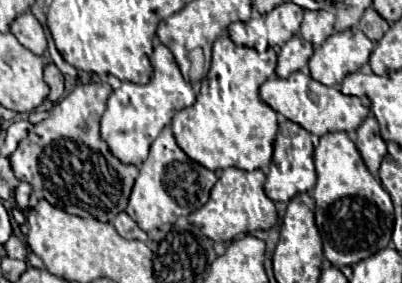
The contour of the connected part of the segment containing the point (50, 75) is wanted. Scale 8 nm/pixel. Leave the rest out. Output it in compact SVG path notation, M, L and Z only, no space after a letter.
M53 62L45 66L45 82L47 82L49 88L51 88L47 100L55 104L55 102L63 96L65 90L63 90L63 74L59 72L59 68L57 68Z

